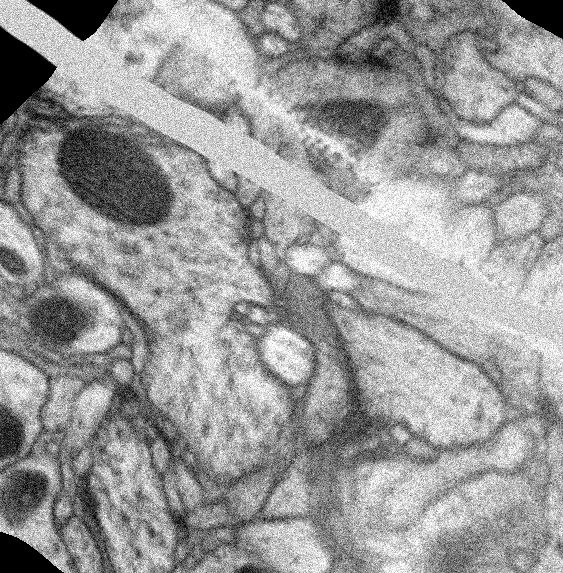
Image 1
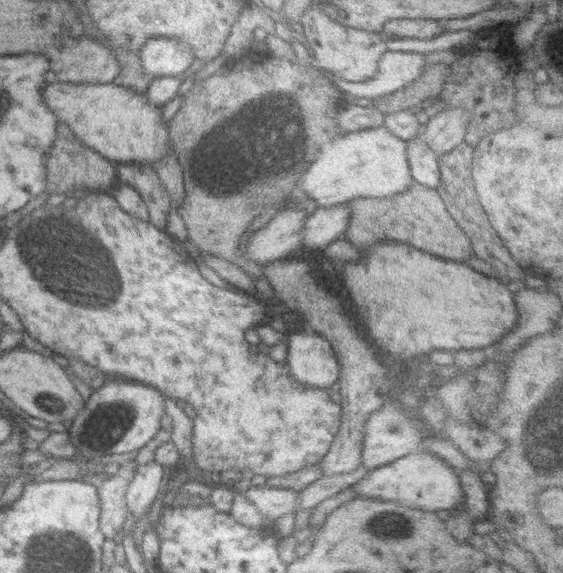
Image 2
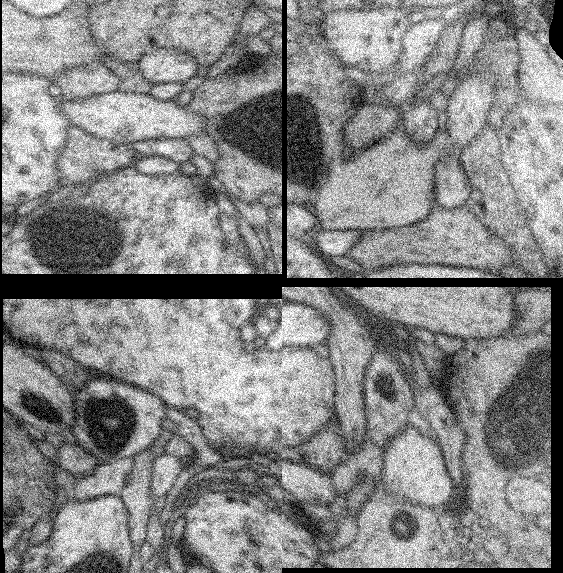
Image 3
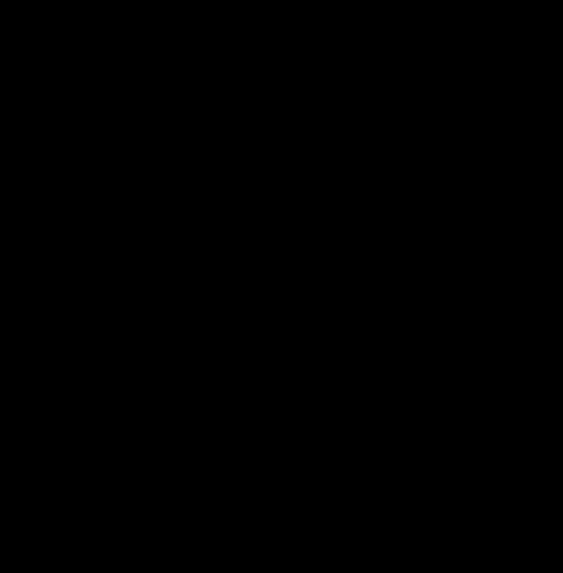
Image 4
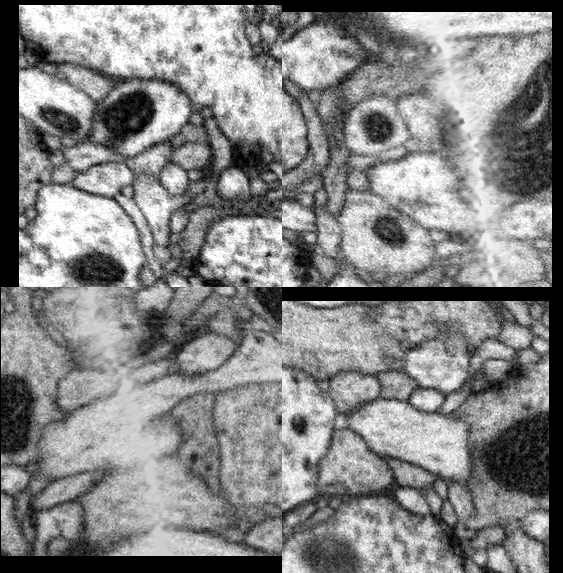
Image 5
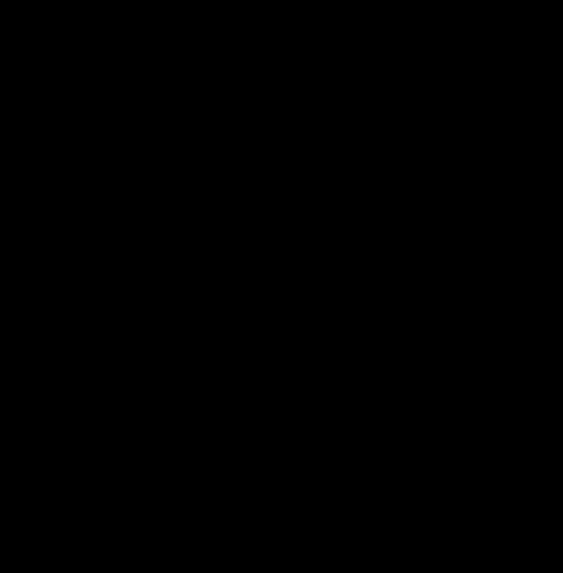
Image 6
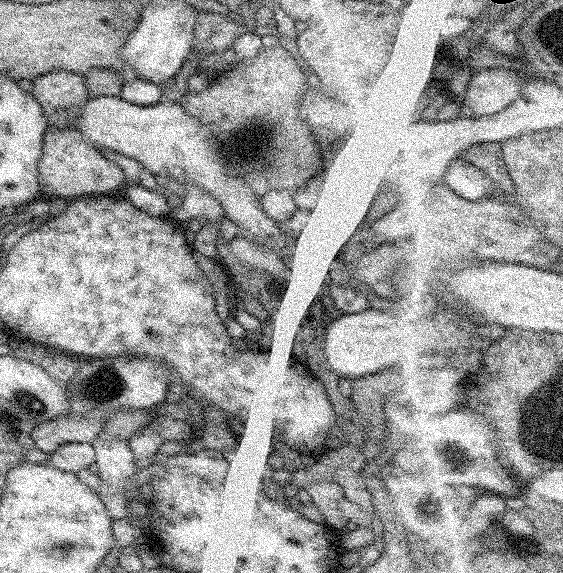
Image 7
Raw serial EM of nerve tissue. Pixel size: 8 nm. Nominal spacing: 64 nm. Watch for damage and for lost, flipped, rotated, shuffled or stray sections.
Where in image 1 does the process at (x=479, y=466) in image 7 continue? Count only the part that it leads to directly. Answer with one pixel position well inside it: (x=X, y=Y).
(x=294, y=550)

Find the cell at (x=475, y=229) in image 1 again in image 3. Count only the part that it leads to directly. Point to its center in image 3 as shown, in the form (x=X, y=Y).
(x=452, y=187)

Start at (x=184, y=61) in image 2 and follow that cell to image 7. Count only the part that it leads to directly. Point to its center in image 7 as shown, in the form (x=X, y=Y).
(x=166, y=33)

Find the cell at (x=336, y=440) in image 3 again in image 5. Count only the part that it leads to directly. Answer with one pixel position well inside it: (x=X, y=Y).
(x=317, y=161)

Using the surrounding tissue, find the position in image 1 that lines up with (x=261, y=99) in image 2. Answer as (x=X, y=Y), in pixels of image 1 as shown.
(x=358, y=100)

